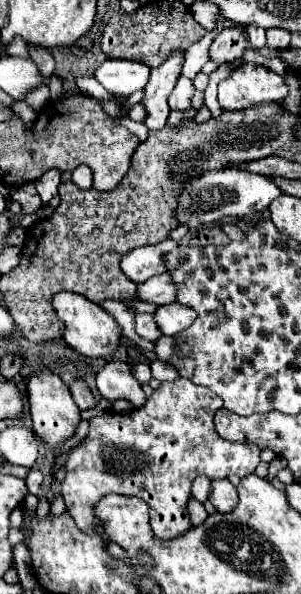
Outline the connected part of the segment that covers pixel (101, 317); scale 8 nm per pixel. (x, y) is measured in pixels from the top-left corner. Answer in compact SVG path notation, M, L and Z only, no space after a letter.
M59 292L53 298L53 308L57 310L59 318L65 322L63 338L67 340L67 344L73 350L77 350L79 354L89 356L89 358L111 358L113 352L117 352L123 330L117 324L117 320L103 306L99 306L75 292Z

